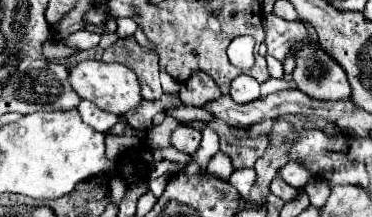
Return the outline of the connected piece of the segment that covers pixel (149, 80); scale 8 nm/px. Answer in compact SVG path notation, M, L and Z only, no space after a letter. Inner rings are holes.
M133 35L125 37L125 39L117 39L111 47L105 49L103 59L107 63L117 61L117 63L123 63L129 69L133 69L135 75L139 77L143 99L161 97L163 89L159 83L159 59L153 51L141 47Z

